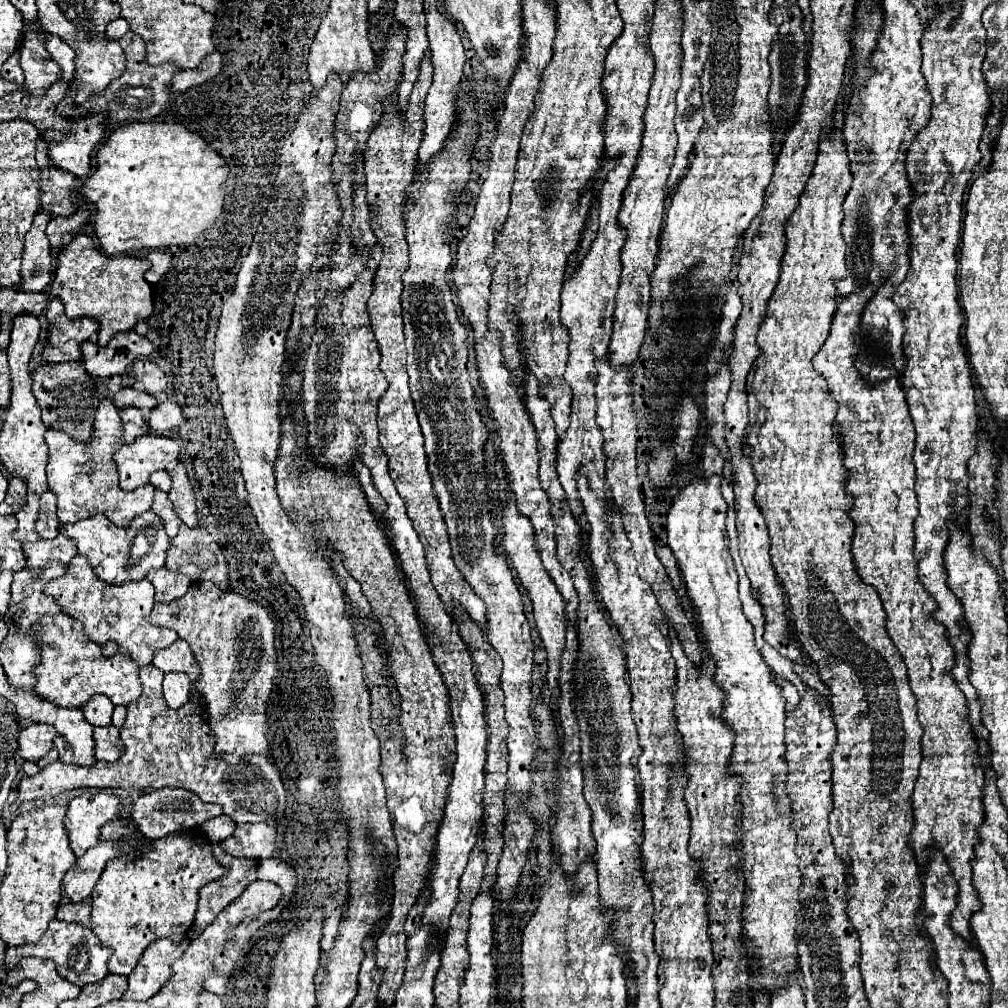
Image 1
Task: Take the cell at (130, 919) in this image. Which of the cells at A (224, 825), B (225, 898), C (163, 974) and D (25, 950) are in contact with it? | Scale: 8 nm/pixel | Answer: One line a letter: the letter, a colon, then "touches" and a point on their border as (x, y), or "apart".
A: touches (205, 836)
B: touches (209, 882)
C: touches (151, 943)
D: touches (103, 945)

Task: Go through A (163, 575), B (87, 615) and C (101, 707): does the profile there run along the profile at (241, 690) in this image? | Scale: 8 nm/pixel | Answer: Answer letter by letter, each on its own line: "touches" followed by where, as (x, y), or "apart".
A: touches (177, 598)
B: touches (161, 626)
C: apart

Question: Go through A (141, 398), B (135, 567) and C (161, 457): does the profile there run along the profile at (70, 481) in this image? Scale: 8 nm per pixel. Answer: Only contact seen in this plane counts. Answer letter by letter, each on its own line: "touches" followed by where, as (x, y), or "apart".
A: touches (114, 403)
B: touches (106, 518)
C: touches (118, 475)

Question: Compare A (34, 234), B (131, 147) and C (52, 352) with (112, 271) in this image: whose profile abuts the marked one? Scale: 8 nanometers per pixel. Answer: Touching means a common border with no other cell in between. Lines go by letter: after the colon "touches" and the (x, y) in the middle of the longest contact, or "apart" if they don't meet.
A: touches (51, 276)
B: touches (112, 255)
C: touches (77, 318)

